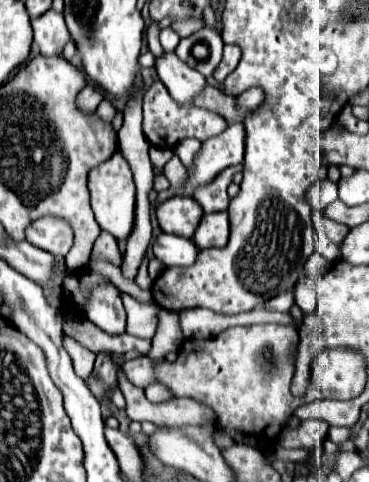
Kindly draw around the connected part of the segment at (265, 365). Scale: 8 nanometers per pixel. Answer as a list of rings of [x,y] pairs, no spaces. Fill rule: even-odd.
[[[260,323],[230,327],[212,339],[186,339],[174,363],[162,361],[154,365],[148,357],[138,357],[124,361],[122,369],[142,389],[156,379],[172,389],[176,397],[190,397],[210,405],[218,417],[218,429],[228,433],[234,443],[266,449],[278,439],[284,421],[306,403],[290,393],[298,343],[298,331],[290,325]]]

